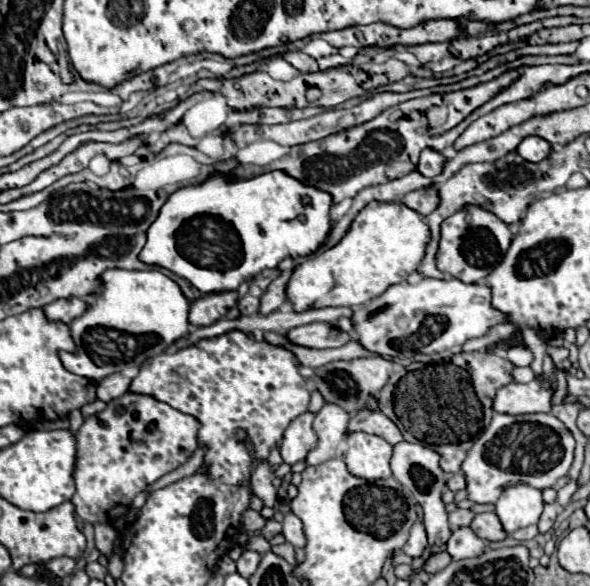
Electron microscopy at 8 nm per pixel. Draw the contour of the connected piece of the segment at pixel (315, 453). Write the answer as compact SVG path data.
M325 403L323 409L317 413L313 421L313 429L319 435L319 445L307 455L309 465L319 465L327 459L333 459L337 455L337 447L345 437L347 423L349 423L349 413L343 411L343 407L335 403Z

